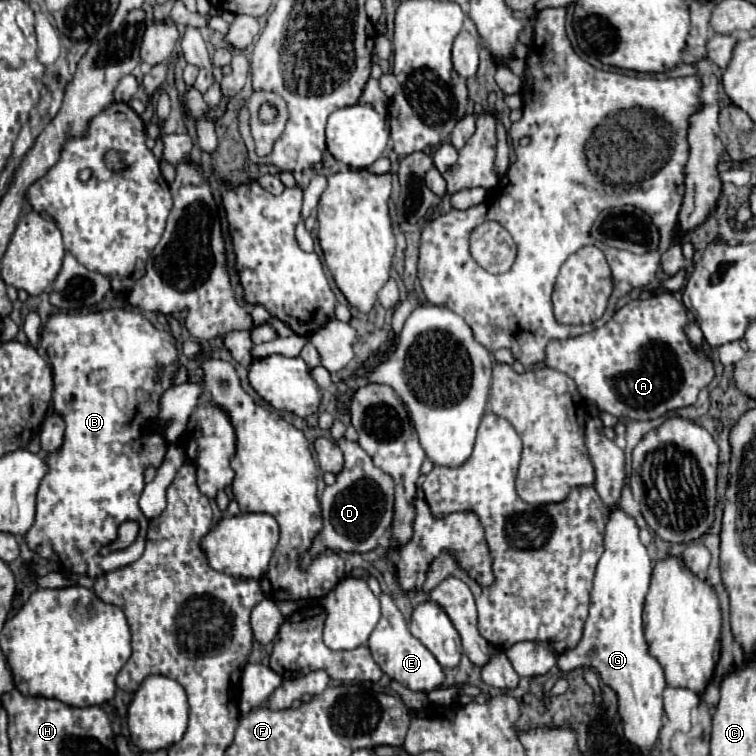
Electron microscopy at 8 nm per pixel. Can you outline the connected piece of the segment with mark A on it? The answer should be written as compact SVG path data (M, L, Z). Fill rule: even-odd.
M660 292L660 294L654 294L652 298L648 300L632 300L628 302L626 306L622 306L620 310L616 310L616 314L612 316L612 320L608 320L604 326L588 332L588 334L582 334L578 338L566 338L566 342L550 342L550 346L546 346L546 358L544 358L544 364L552 370L560 370L564 374L568 374L576 386L578 386L578 392L580 396L588 402L588 404L596 404L602 412L608 412L620 420L652 420L652 418L660 418L664 416L666 412L670 410L676 410L676 408L684 408L684 406L690 406L696 402L698 394L702 388L706 388L712 378L714 378L714 364L710 360L710 356L702 350L702 348L694 348L684 332L686 328L686 322L688 322L688 312L684 308L682 302L678 302L670 292Z

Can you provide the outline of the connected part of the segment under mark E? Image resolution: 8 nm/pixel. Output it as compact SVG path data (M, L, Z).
M380 594L380 602L382 602L382 618L378 622L378 626L374 628L368 648L372 652L374 662L378 662L378 666L392 678L398 680L400 684L404 684L410 690L420 690L420 692L430 692L438 686L442 686L442 682L446 680L444 668L440 668L438 660L432 656L432 652L410 634L408 624L402 618L402 612L396 608L394 600L388 594Z

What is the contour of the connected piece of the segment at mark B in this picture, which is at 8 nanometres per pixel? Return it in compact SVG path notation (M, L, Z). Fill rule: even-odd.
M124 308L96 310L88 314L52 314L48 316L40 332L40 344L46 350L52 366L52 404L54 412L60 414L66 422L66 434L60 452L48 456L50 472L38 488L36 522L28 530L26 542L38 556L56 562L72 574L98 578L104 572L132 564L144 552L148 520L138 508L138 498L144 490L144 470L148 466L160 468L168 450L164 434L156 428L160 396L174 384L174 376L178 370L178 348L172 334L154 328L152 322L140 312ZM158 366L162 366L164 370L160 372L160 382L154 382L154 372ZM126 520L138 522L140 530L136 542L122 550L112 550L110 554L100 556L100 548L110 546L118 538L118 528Z

